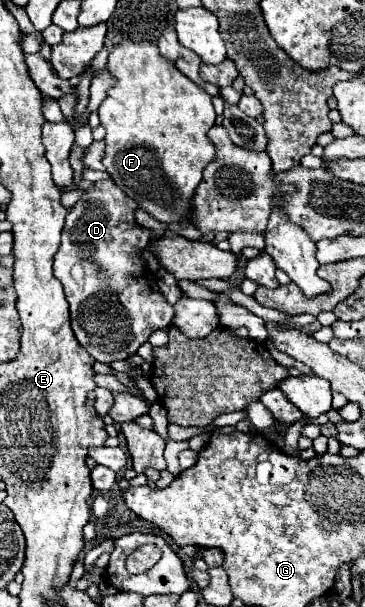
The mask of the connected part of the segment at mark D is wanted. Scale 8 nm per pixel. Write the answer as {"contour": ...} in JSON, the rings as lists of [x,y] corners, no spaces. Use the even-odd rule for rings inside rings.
{"contour":[[[112,179],[94,183],[68,211],[62,229],[62,243],[54,257],[54,275],[64,285],[70,303],[72,331],[78,343],[100,363],[114,363],[136,355],[138,347],[146,343],[154,331],[170,327],[174,319],[174,307],[160,293],[156,277],[152,277],[140,261],[140,253],[148,247],[152,231],[136,223],[136,209],[136,201],[130,199]]]}

